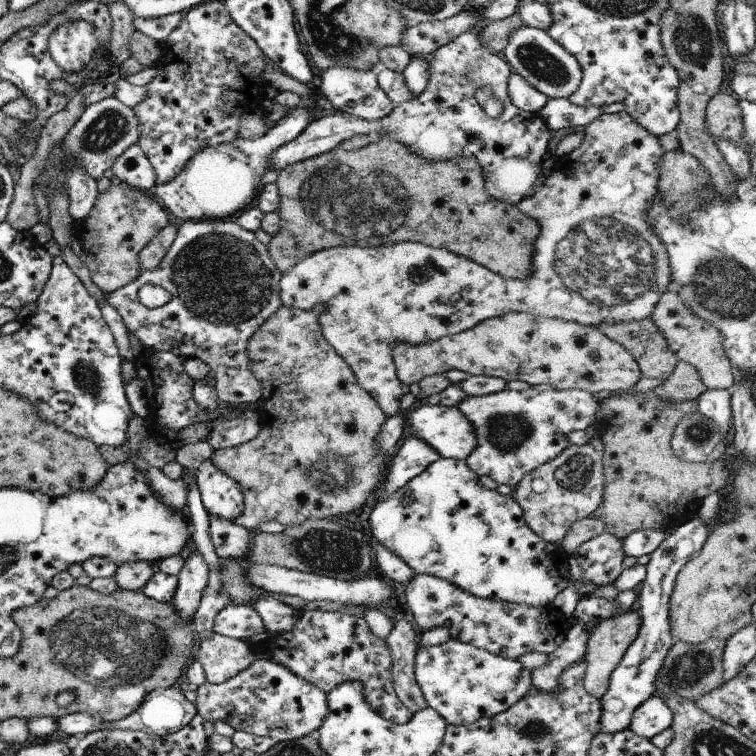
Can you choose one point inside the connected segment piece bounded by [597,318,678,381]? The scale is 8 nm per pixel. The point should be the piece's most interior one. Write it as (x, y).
(646, 343)

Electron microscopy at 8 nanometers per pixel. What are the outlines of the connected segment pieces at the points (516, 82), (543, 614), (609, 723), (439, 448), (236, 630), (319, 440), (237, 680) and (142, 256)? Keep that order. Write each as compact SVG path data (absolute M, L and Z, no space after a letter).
M512 72L507 86L512 104L528 113L540 112L548 103L548 98L531 86L522 76Z
M415 573L410 584L404 587L408 606L420 630L447 627L452 639L511 660L518 660L528 652L546 655L554 652L573 623L571 618L563 617L552 603L538 609L502 600L482 599L436 576Z
M698 516L689 522L678 526L651 554L650 562L646 565L646 579L642 582L642 590L638 596L638 614L642 614L638 636L626 650L622 660L609 679L609 688L600 698L602 704L602 720L600 732L616 734L628 730L632 716L648 698L656 693L656 674L660 672L668 650L676 642L670 627L670 598L676 584L678 572L703 548L710 534L709 524Z
M419 403L412 412L406 411L410 432L420 440L425 440L445 459L465 460L477 445L474 425L462 414L458 407Z
M229 603L218 612L214 622L214 633L242 641L266 630L260 614L252 605Z
M282 305L258 330L250 337L247 346L247 355L250 361L249 367L255 379L261 384L261 390L270 390L270 398L260 398L260 402L264 402L264 406L276 406L270 414L270 422L261 426L260 432L244 444L238 445L234 448L225 448L215 450L211 454L210 460L218 467L219 471L229 475L235 482L244 486L244 509L242 514L236 518L235 524L244 526L246 530L251 533L257 531L261 523L268 521L276 521L282 526L295 526L302 524L309 519L322 519L338 517L342 514L359 513L363 511L366 505L377 493L378 482L385 474L386 455L379 451L377 447L377 438L379 432L382 430L382 425L386 422L387 416L385 412L378 406L373 396L366 392L358 384L357 378L353 370L348 366L348 363L335 351L335 348L325 339L321 324L319 323L319 316L316 312L310 310L302 310L288 305Z
M270 658L254 660L254 664L250 664L248 668L238 672L236 676L224 683L210 684L210 682L206 682L198 688L196 694L198 698L196 698L195 708L197 714L200 714L204 721L215 724L218 720L222 720L232 726L235 732L250 732L255 736L270 738L275 743L296 740L296 738L302 738L302 736L319 731L322 720L328 714L327 695L322 690Z
M172 220L139 252L139 270L153 271L158 268L164 255L169 251L178 230L178 222Z

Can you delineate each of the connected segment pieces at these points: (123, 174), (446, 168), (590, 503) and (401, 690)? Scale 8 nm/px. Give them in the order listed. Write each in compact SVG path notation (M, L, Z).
M136 143L124 151L111 166L108 175L114 181L151 192L155 187L155 170L140 145Z
M378 137L379 139L368 146L355 151L347 151L338 146L331 151L321 155L291 164L283 168L278 176L276 184L279 188L280 206L277 210L280 218L283 220L283 231L276 233L270 241L268 247L270 258L284 274L293 266L296 266L301 260L315 252L331 249L334 247L379 247L382 245L393 245L402 241L416 241L436 248L445 248L455 252L457 255L465 256L492 272L502 275L506 279L524 280L532 276L532 254L534 254L534 242L540 236L540 222L534 218L526 216L518 205L503 203L501 200L491 197L485 189L482 167L474 157L456 157L447 161L429 161L423 159L420 155L414 154L412 148L398 143L397 140L390 137Z
M598 421L593 426L595 433L588 443L584 444L584 446L570 444L562 450L557 458L526 474L524 479L513 490L512 497L522 508L526 525L545 542L551 544L561 543L570 526L576 520L593 516L594 512L602 504L605 486L605 473L603 472L604 444L601 440L602 426Z
M400 618L394 621L392 632L385 639L392 656L391 676L398 699L414 716L427 708L426 700L415 678L415 657L419 648L414 626Z

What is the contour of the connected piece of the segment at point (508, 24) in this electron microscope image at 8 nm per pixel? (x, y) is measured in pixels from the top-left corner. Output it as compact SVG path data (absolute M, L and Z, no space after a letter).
M518 12L510 17L488 23L479 29L481 43L490 52L497 55L502 54L503 50L507 47L510 34L514 30L518 30L520 26L523 26L523 22L520 20Z

